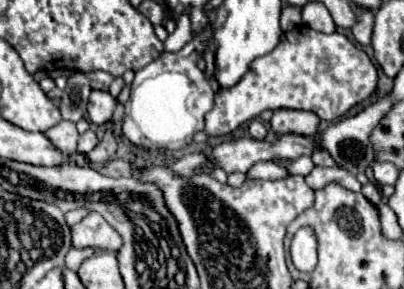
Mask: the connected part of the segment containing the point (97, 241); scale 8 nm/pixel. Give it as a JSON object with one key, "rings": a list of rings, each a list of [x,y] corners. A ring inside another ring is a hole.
{"rings":[[[88,212],[88,216],[82,222],[70,226],[70,230],[74,248],[118,252],[122,246],[122,236],[98,212]]]}

